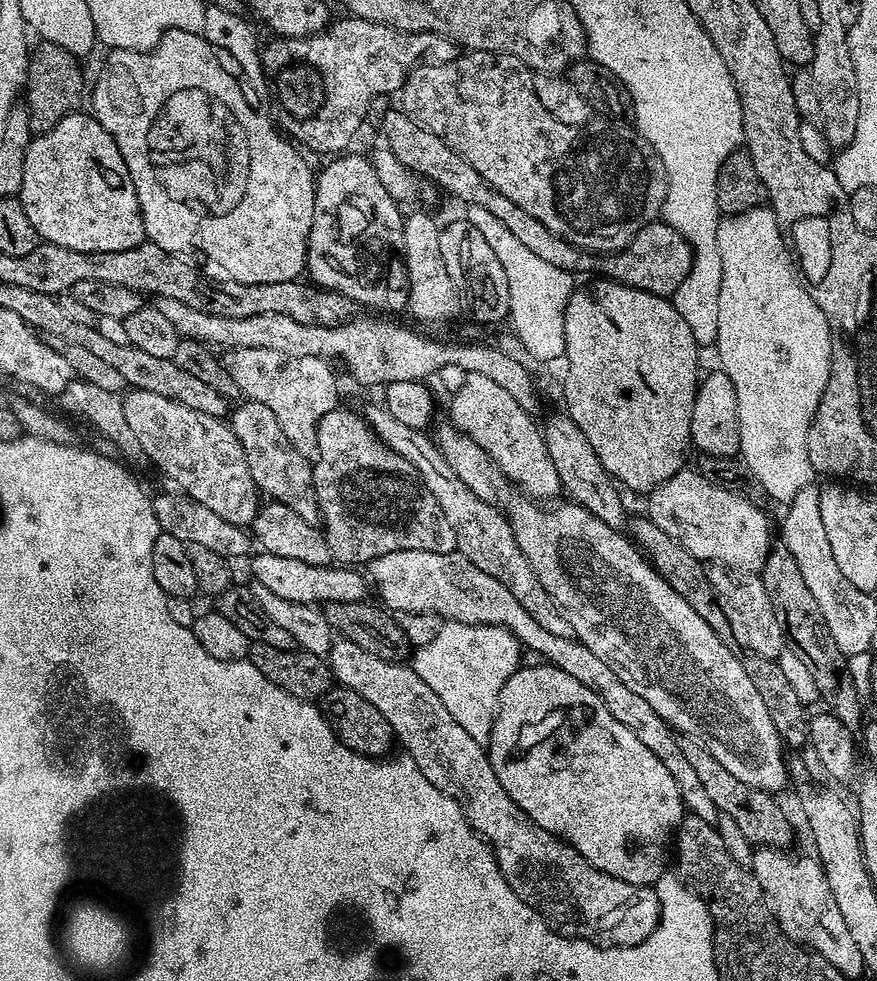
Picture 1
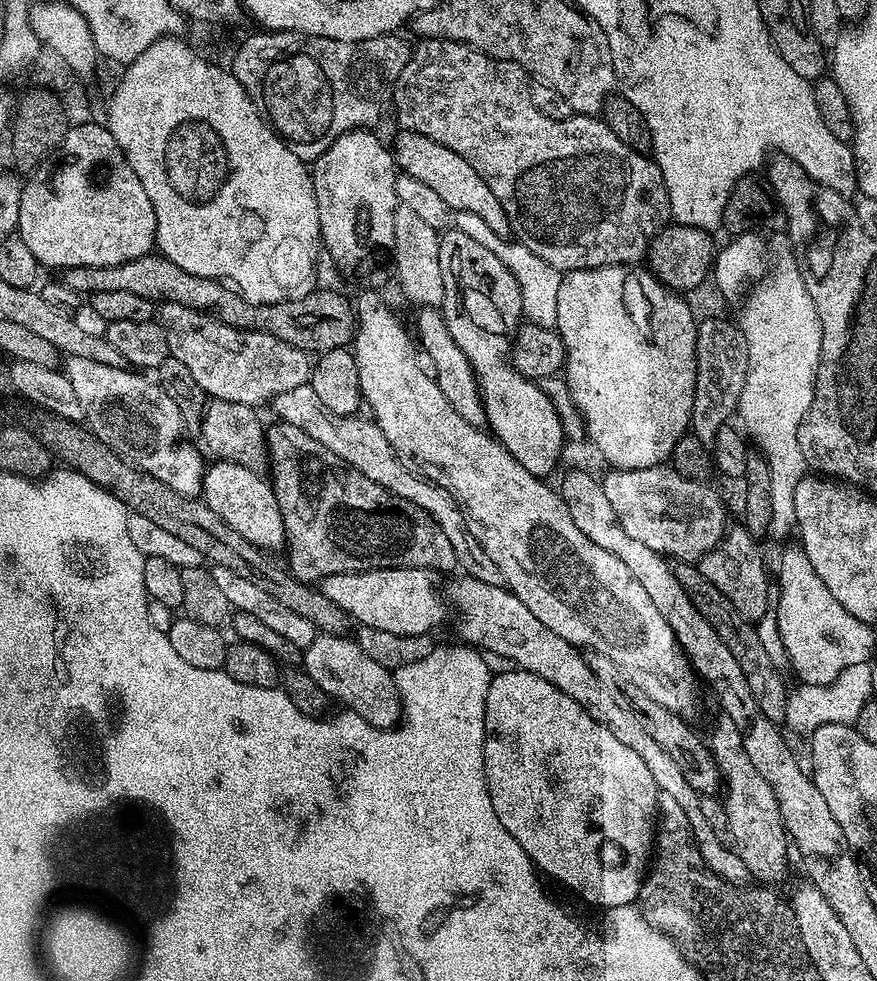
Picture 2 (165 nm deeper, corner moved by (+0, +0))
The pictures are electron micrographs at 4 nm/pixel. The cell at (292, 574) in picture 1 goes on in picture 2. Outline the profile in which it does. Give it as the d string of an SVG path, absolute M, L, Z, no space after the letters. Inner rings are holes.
M375 568L365 572L330 574L319 581L318 587L357 625L391 634L426 635L435 633L435 628L444 620L446 600L436 580L437 573L427 568Z

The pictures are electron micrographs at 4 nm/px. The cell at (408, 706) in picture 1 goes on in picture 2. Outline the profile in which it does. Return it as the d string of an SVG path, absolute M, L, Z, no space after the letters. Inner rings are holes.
M318 634L302 652L303 671L318 682L325 697L334 699L347 711L356 712L367 724L375 728L395 728L402 719L400 694L396 691L393 673L381 662L370 658L359 648L355 639L348 636Z

